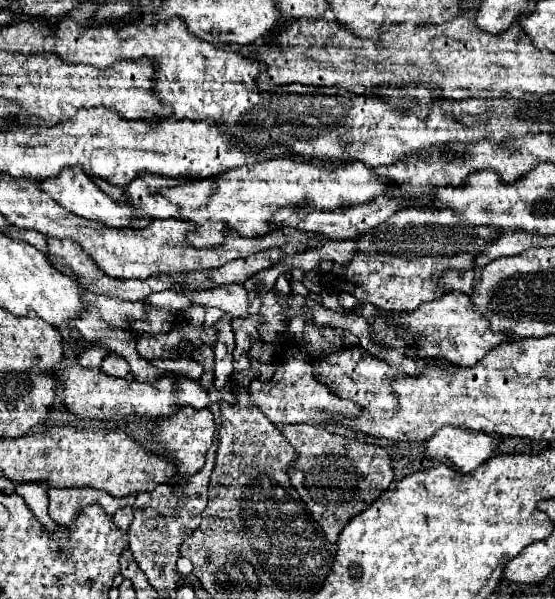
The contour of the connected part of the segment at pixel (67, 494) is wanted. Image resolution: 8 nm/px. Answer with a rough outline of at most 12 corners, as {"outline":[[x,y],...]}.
{"outline":[[52,489],[50,517],[70,523],[84,503],[100,503],[108,515],[132,505],[98,489]]}

